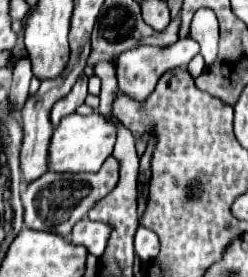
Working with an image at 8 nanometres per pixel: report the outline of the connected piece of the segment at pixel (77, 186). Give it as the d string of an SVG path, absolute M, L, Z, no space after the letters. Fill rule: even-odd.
M110 155L102 169L96 173L54 173L48 171L44 173L40 179L32 181L24 191L22 191L22 205L24 205L24 223L30 229L38 229L38 231L48 231L48 233L56 233L62 239L70 237L70 231L74 227L74 223L82 221L88 211L96 205L96 201L104 199L104 195L108 195L108 191L112 191L112 187L116 187L120 179L120 161Z

